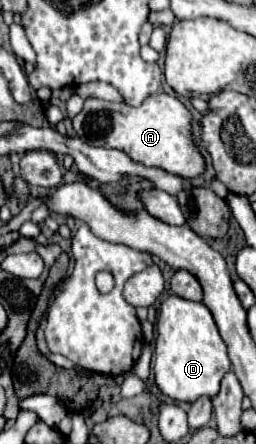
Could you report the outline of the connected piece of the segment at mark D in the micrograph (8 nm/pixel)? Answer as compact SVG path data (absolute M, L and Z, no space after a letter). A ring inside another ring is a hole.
M169 295L157 313L157 341L155 341L155 383L163 395L175 401L193 403L201 395L217 395L223 375L231 369L227 345L223 343L211 311L203 303L185 301Z

